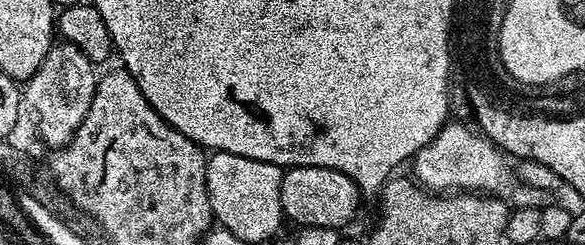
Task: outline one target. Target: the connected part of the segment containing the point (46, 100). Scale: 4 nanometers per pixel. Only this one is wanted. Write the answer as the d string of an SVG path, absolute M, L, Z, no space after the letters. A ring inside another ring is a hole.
M66 42L52 43L49 54L45 54L45 62L37 66L37 74L30 76L25 82L25 104L36 119L36 130L38 139L48 144L48 149L54 150L64 148L73 138L77 126L89 112L89 106L93 102L93 94L97 83L97 68L91 59L85 55L77 46Z

